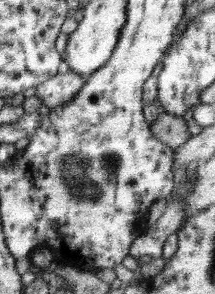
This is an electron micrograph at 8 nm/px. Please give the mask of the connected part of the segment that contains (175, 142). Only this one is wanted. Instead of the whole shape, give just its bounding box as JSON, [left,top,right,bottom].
[151,112,189,149]

